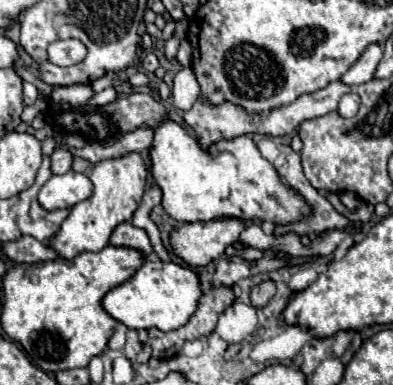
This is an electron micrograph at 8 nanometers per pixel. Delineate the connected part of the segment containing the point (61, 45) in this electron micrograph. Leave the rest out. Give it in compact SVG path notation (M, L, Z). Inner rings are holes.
M56 40L48 46L48 56L58 66L72 66L82 62L86 54L86 46L80 40Z

